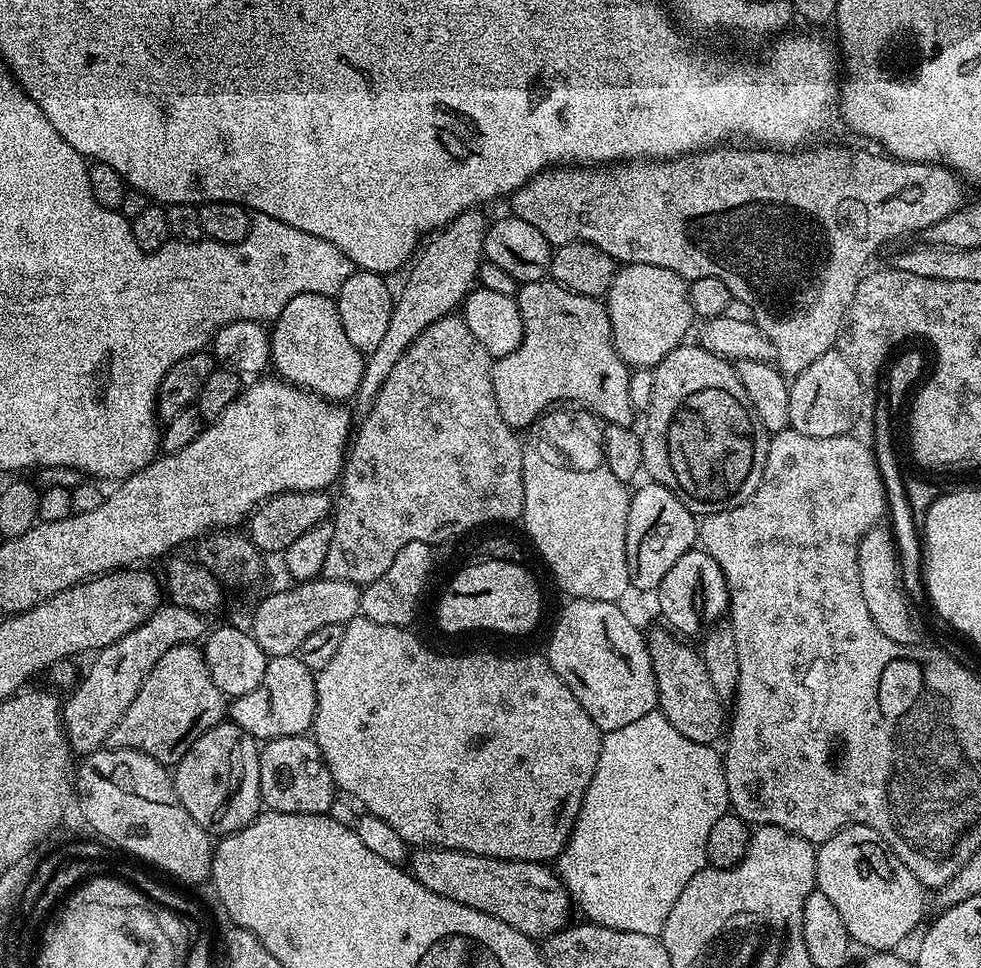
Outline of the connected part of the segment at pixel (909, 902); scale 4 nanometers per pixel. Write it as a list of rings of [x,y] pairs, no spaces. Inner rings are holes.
[[[851,824],[817,847],[816,886],[822,894],[826,894],[826,898],[830,898],[830,902],[834,902],[842,922],[846,922],[848,935],[859,947],[861,944],[868,948],[864,950],[886,952],[899,949],[899,944],[919,926],[924,916],[924,885],[914,878],[914,874],[910,874],[910,870],[906,870],[878,830],[870,830],[870,826]]]

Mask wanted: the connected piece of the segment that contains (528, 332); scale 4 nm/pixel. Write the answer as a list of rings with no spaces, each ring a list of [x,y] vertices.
[[[545,278],[538,282],[530,282],[529,284],[520,284],[515,298],[518,310],[522,314],[524,338],[514,354],[506,354],[506,358],[495,361],[492,366],[494,398],[498,398],[498,411],[502,414],[505,422],[514,429],[527,430],[536,423],[539,416],[544,415],[553,406],[559,405],[561,402],[571,402],[573,405],[591,412],[597,420],[605,425],[617,424],[618,426],[626,426],[627,428],[633,427],[634,421],[632,419],[638,416],[638,410],[630,402],[630,369],[625,364],[624,359],[618,354],[618,350],[616,349],[617,341],[615,339],[612,340],[612,336],[614,337],[614,321],[609,316],[607,307],[597,297],[579,296],[577,292],[564,288],[557,280],[551,278]]]

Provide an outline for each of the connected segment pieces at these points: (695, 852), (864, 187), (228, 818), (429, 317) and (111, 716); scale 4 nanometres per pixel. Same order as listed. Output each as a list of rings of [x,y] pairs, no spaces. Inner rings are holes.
[[[659,710],[642,714],[642,718],[601,739],[598,766],[584,795],[572,837],[554,868],[568,887],[575,907],[584,911],[585,921],[619,932],[659,937],[674,902],[686,890],[686,882],[708,864],[706,842],[710,829],[729,812],[721,753],[713,745],[690,742],[686,734],[678,734]]]
[[[717,146],[706,152],[674,160],[655,162],[617,162],[611,166],[553,166],[540,172],[530,182],[526,182],[510,197],[511,215],[530,222],[548,239],[553,246],[569,244],[571,240],[581,240],[598,246],[610,258],[625,264],[649,264],[674,270],[683,280],[689,282],[698,278],[719,278],[732,291],[732,299],[746,302],[750,306],[752,318],[762,334],[773,343],[776,351],[775,363],[785,377],[794,378],[822,354],[833,351],[840,330],[844,326],[844,315],[858,290],[858,282],[866,275],[868,259],[883,244],[904,236],[907,232],[923,232],[934,222],[942,222],[962,206],[965,199],[961,177],[942,164],[911,164],[897,160],[887,154],[875,156],[872,152],[851,152],[848,148],[818,148],[814,152],[801,150],[767,150],[762,146]]]
[[[221,722],[206,730],[175,765],[174,779],[180,804],[213,837],[240,832],[261,815],[260,748],[256,737],[242,726]]]
[[[483,211],[462,213],[423,245],[402,292],[397,293],[385,337],[377,349],[369,353],[365,359],[362,382],[359,383],[359,390],[354,397],[354,405],[356,404],[360,413],[366,414],[372,409],[382,382],[389,377],[398,359],[412,345],[418,334],[442,317],[453,315],[477,283],[480,265],[485,261],[484,243],[490,223],[489,217],[484,217],[480,212]]]
[[[164,602],[149,620],[142,622],[142,626],[130,630],[130,634],[115,640],[110,646],[99,649],[91,657],[92,665],[85,676],[83,673],[75,689],[77,692],[62,704],[64,733],[68,735],[68,747],[73,753],[99,752],[108,744],[114,726],[118,726],[122,714],[130,710],[130,702],[138,698],[138,690],[142,690],[142,682],[146,682],[158,658],[162,658],[162,654],[166,654],[166,650],[174,646],[199,641],[206,632],[204,620],[205,617],[201,613],[186,606]]]

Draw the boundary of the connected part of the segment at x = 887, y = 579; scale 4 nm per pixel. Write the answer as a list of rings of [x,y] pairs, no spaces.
[[[877,526],[862,538],[858,546],[858,582],[862,582],[862,598],[870,609],[870,618],[874,618],[874,626],[878,626],[886,638],[899,644],[914,644],[921,639],[912,617],[913,605],[904,592],[900,558],[891,527]]]

